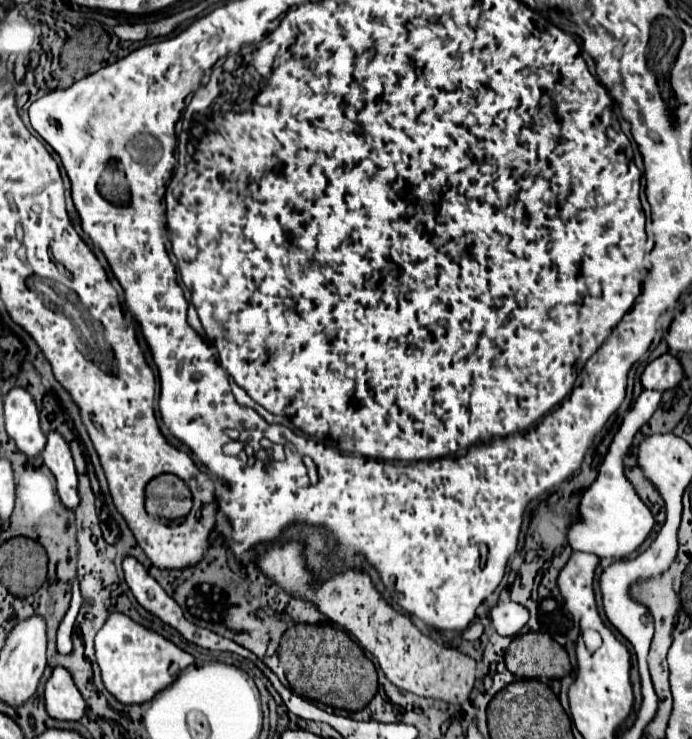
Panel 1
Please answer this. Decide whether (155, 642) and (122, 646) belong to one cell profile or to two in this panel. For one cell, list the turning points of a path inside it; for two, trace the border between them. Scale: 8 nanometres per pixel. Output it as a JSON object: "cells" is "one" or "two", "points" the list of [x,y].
{"cells":"one","points":[[139,649]]}

